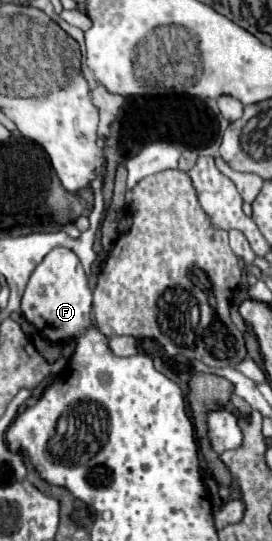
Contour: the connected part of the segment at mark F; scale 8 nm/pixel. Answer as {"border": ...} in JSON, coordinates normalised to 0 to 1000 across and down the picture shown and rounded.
{"border":[[[235,458],[184,466],[132,492],[88,536],[74,566],[88,591],[140,614],[154,614],[176,632],[206,636],[206,632],[279,628],[287,621],[301,621],[331,606],[331,573],[338,573],[338,540],[324,532],[324,514],[287,477]]]}

